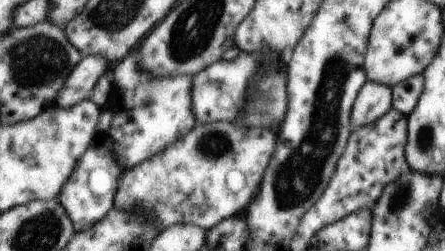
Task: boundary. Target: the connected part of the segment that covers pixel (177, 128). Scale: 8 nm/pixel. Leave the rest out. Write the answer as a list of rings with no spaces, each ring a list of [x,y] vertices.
[[[131,54],[117,64],[115,84],[123,102],[115,110],[109,136],[115,142],[115,158],[121,168],[133,168],[143,160],[149,160],[155,152],[163,152],[163,148],[191,132],[195,124],[191,112],[191,76],[181,74],[175,78],[149,80],[147,74],[137,70],[137,54]]]

